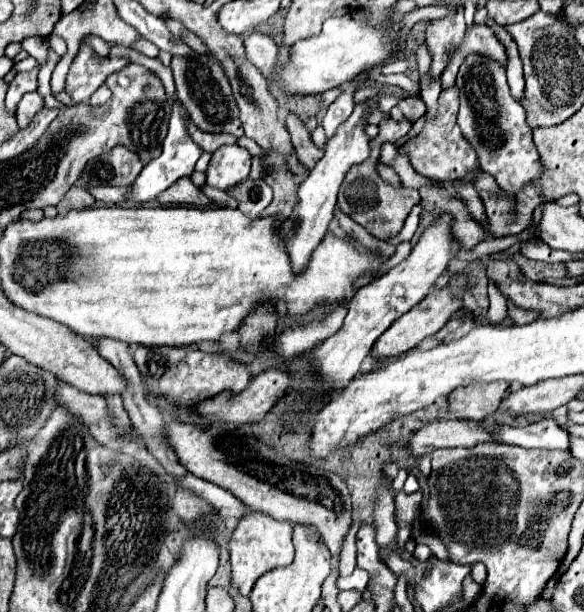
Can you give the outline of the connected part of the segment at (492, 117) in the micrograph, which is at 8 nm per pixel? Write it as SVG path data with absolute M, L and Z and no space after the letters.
M470 55L458 71L456 87L460 91L458 125L462 135L474 147L480 167L490 173L504 191L510 193L536 179L542 173L542 163L532 143L532 129L526 123L526 111L508 91L504 67L486 57Z

